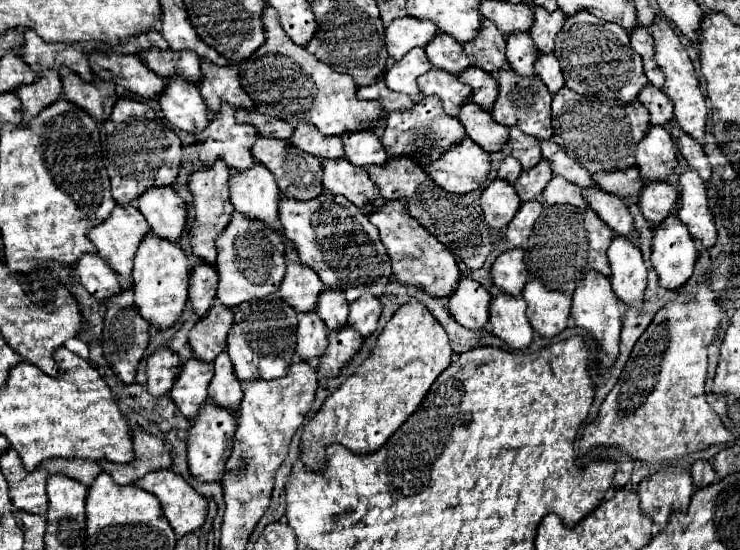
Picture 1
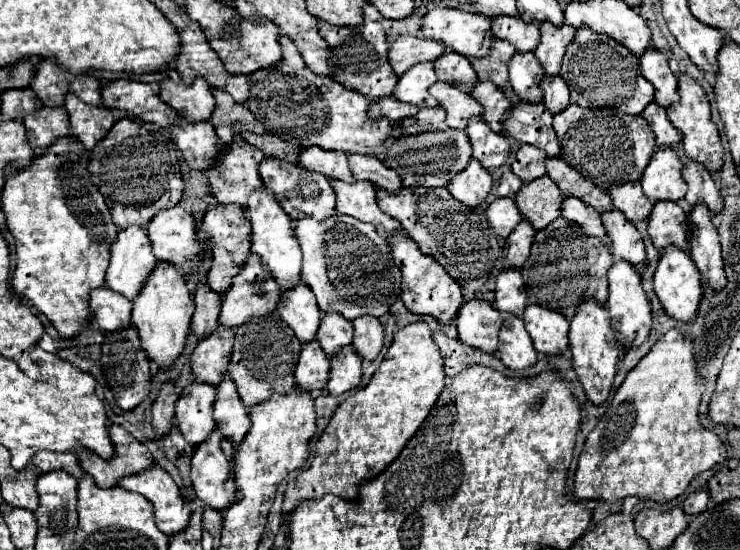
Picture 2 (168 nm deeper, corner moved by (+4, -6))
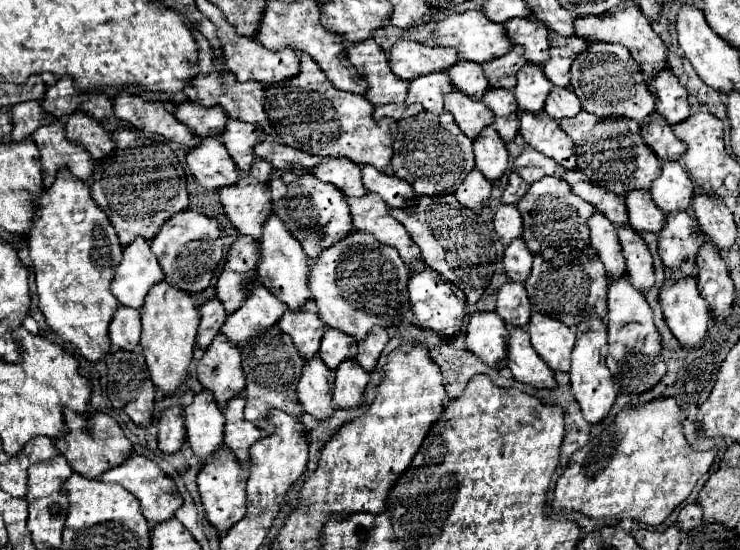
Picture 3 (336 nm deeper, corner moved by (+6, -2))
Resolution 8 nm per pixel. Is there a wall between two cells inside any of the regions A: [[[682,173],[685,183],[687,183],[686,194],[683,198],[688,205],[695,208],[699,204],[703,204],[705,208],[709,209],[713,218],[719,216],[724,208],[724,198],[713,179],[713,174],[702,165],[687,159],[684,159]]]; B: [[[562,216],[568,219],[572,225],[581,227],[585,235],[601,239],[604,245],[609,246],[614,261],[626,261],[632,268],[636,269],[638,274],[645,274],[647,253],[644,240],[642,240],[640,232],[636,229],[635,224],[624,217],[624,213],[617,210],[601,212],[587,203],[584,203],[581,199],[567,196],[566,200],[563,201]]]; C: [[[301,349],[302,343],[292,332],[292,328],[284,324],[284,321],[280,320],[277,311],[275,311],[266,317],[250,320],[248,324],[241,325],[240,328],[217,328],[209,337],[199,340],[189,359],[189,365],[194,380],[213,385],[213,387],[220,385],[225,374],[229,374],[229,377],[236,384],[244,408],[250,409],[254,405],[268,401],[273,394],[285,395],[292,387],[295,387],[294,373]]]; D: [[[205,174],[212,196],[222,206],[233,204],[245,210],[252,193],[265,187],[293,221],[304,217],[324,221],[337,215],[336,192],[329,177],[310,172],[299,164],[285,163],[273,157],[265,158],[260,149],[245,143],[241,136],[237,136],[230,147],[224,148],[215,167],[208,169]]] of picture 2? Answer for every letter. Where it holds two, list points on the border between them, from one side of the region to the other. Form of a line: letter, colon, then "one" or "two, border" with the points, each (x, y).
A: one
B: two, border (601, 212), (601, 223), (610, 240), (610, 246)
C: two, border (234, 329), (234, 340), (228, 363), (229, 373)
D: two, border (264, 157), (258, 164), (258, 172), (263, 186)

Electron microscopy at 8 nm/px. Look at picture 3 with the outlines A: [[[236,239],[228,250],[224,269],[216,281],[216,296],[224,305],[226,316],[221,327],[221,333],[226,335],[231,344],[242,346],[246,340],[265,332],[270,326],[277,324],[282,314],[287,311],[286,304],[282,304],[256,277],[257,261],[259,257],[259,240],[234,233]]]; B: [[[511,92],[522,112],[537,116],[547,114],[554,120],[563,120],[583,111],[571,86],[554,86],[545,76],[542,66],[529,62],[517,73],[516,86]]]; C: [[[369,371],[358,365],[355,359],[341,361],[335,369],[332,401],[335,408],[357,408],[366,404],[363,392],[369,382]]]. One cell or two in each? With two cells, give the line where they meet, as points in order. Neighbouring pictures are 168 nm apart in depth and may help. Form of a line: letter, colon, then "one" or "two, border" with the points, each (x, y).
A: two, border (256, 277), (248, 286), (246, 296), (241, 304), (235, 310), (228, 313)
B: two, border (555, 86), (548, 93), (544, 101), (543, 110), (545, 113)
C: one

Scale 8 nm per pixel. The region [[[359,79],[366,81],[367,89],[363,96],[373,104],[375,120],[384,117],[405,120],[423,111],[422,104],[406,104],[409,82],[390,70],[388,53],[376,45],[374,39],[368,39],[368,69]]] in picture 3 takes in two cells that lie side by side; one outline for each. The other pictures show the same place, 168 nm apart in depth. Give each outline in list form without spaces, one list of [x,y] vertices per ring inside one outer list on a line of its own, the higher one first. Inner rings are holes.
[[[368,39],[368,69],[366,75],[359,79],[366,81],[367,89],[363,96],[374,107],[406,100],[409,82],[390,70],[388,53],[376,45],[374,39]]]
[[[388,103],[374,107],[373,116],[375,120],[381,120],[384,117],[390,117],[395,120],[405,120],[406,118],[417,116],[421,111],[423,111],[422,104],[419,103]]]

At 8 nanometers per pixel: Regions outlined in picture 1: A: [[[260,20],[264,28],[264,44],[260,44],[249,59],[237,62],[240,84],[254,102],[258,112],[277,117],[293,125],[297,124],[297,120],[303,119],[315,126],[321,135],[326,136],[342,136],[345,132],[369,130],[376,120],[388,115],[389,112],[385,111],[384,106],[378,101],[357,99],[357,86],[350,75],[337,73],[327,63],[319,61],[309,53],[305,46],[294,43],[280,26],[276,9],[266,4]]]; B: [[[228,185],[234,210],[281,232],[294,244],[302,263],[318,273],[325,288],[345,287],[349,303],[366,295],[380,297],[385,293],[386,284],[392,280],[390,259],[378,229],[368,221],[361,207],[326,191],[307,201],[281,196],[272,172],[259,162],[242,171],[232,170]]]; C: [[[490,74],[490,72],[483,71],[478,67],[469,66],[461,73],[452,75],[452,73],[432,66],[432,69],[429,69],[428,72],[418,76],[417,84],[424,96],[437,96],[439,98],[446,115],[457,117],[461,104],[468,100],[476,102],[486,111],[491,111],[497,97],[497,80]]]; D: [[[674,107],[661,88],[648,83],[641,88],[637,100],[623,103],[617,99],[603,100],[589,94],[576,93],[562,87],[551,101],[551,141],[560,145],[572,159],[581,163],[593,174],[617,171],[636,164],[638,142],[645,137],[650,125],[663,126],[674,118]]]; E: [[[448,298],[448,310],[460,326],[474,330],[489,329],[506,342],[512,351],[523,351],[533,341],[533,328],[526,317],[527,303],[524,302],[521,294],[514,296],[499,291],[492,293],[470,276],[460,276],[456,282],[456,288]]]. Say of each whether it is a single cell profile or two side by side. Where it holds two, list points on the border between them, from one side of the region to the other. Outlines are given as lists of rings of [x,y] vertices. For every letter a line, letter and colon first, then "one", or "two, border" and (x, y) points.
A: one
B: two, border (281, 196), (278, 200), (278, 219), (282, 232)
C: two, border (457, 75), (471, 89), (471, 99)
D: two, border (637, 99), (647, 111), (651, 124)
E: two, border (492, 293), (488, 303), (488, 328)

